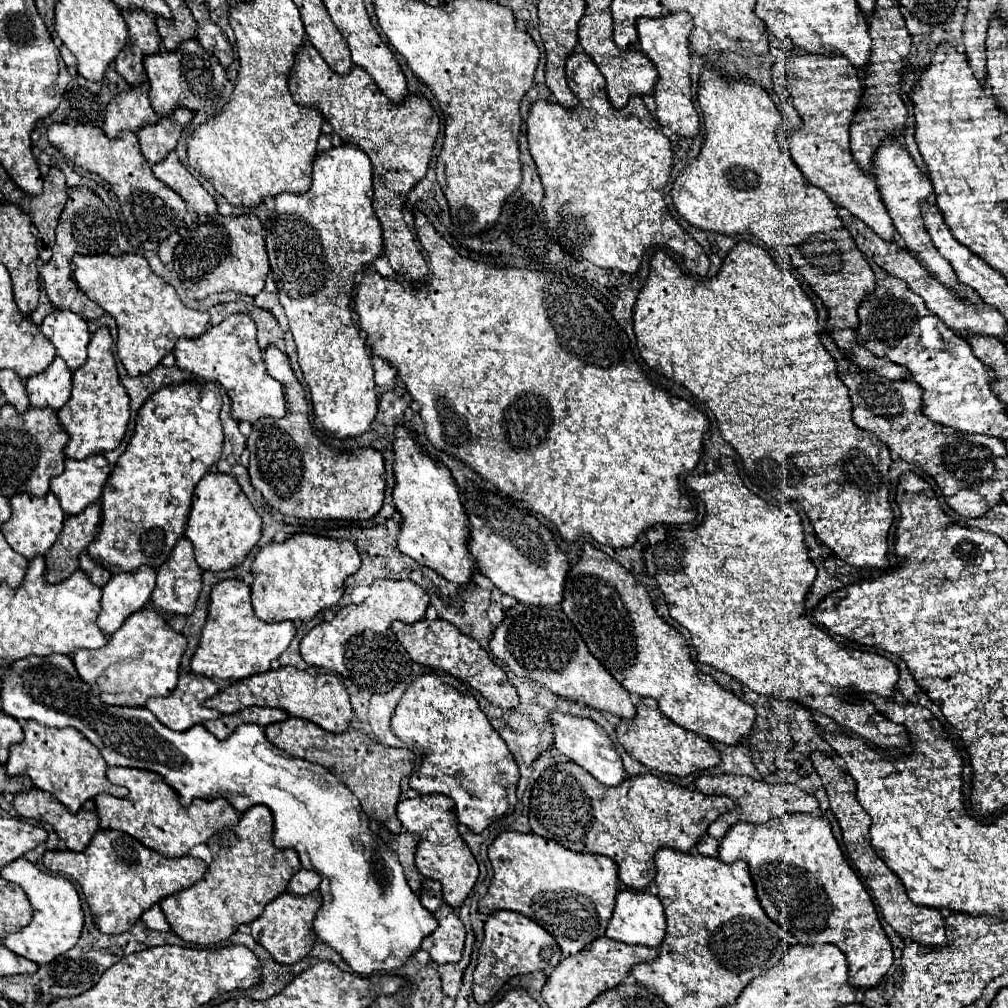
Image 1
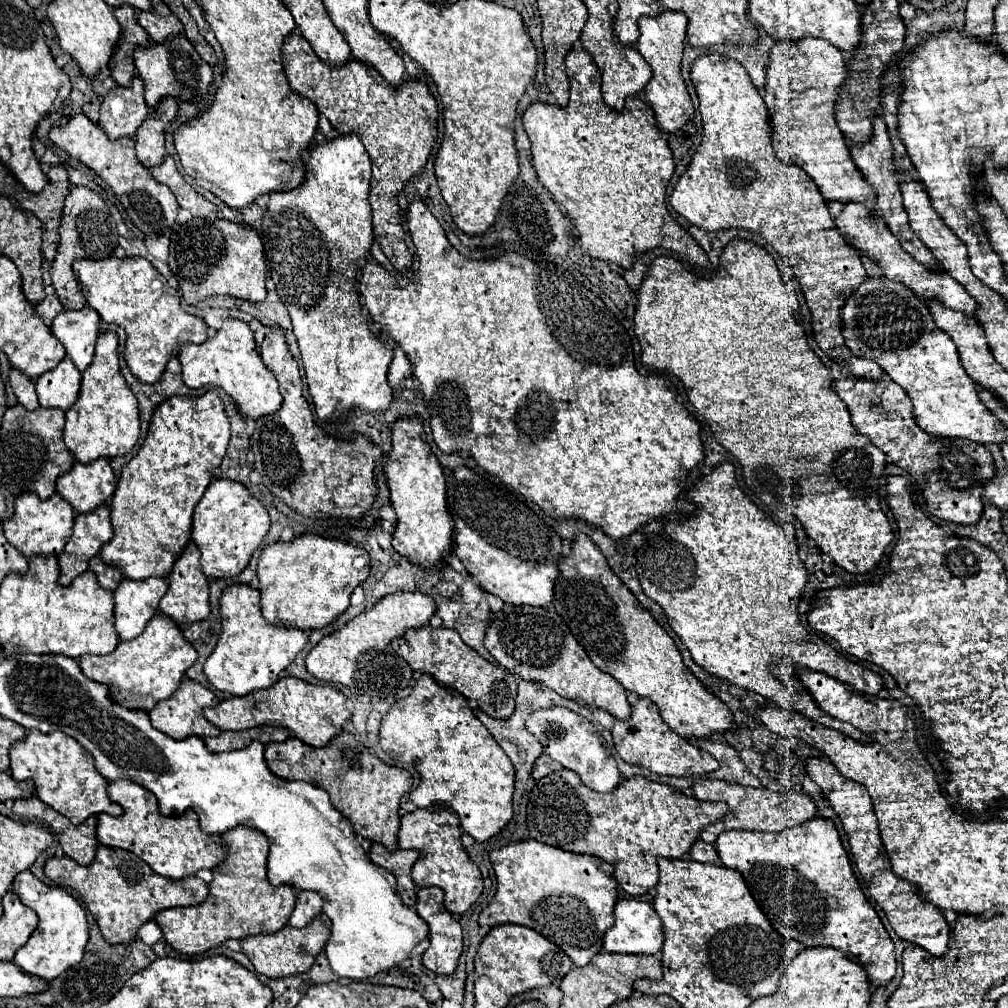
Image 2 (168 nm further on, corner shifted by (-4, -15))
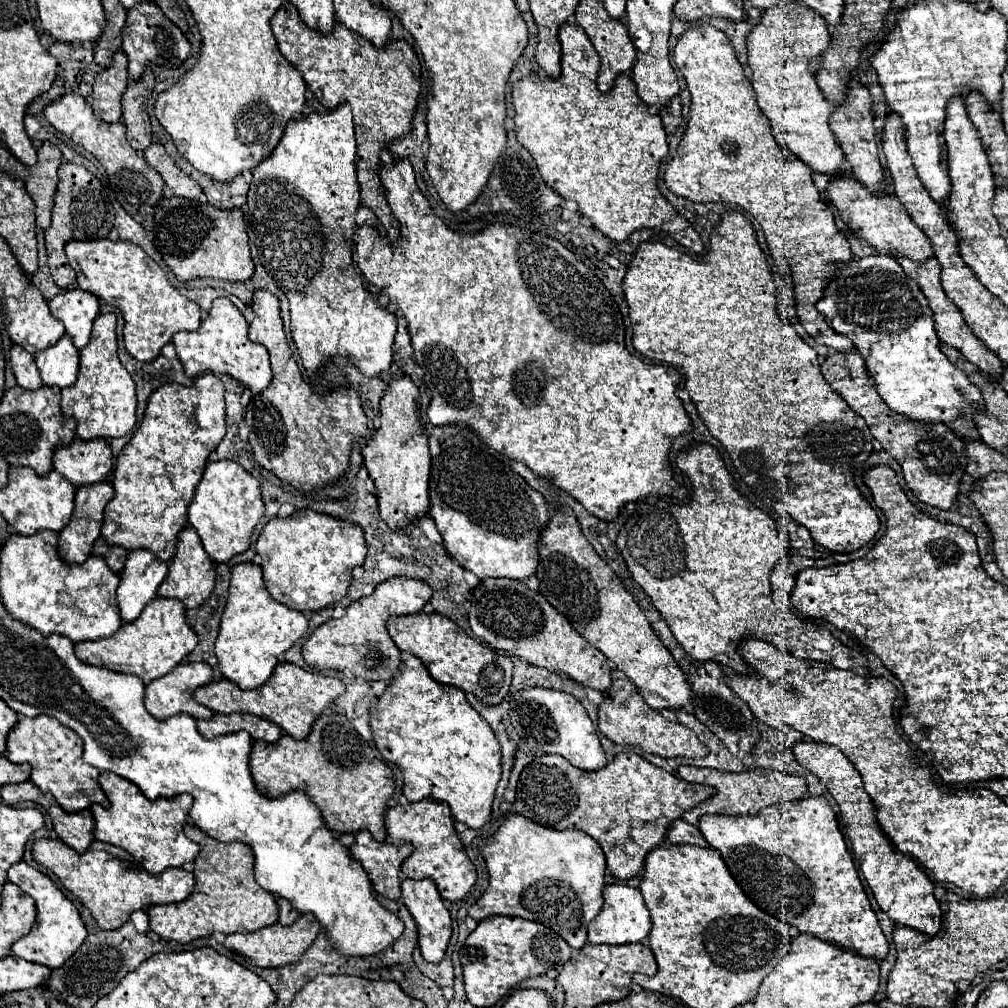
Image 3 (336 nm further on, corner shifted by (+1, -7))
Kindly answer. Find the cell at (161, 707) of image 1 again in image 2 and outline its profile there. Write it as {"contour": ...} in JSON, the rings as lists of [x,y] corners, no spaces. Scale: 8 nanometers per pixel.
{"contour":[[[185,678],[179,688],[175,690],[175,694],[171,694],[167,700],[161,700],[151,712],[151,724],[161,730],[163,734],[175,738],[175,740],[183,740],[187,736],[199,736],[199,738],[207,738],[207,736],[219,736],[219,728],[215,724],[211,724],[205,716],[203,716],[203,708],[205,706],[215,706],[219,700],[217,696],[205,688],[203,684],[199,684],[197,680],[189,680]]]}

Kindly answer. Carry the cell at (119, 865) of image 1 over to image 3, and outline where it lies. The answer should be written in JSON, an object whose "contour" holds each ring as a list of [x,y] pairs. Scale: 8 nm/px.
{"contour":[[[40,838],[34,842],[32,856],[38,864],[54,872],[60,882],[88,908],[104,930],[116,930],[130,920],[130,914],[136,910],[146,910],[154,904],[170,904],[186,900],[194,890],[194,874],[184,868],[168,868],[166,872],[154,876],[142,868],[126,850],[110,846],[106,842],[94,840],[84,854],[76,854],[60,840]]]}

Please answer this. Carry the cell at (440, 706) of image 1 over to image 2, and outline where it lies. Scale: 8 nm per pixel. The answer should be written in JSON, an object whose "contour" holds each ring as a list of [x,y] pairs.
{"contour":[[[421,674],[411,694],[399,702],[395,702],[389,712],[381,720],[381,748],[395,760],[411,764],[419,776],[421,784],[409,794],[409,800],[417,808],[427,808],[429,802],[441,802],[455,810],[461,820],[463,832],[473,836],[477,842],[485,842],[495,836],[513,816],[511,798],[513,798],[513,782],[515,770],[503,748],[493,740],[481,720],[473,714],[467,704],[467,698],[451,688],[439,686],[429,674]]]}

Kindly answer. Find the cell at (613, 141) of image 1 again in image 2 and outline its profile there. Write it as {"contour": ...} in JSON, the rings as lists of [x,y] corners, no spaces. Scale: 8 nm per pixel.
{"contour":[[[571,50],[565,64],[571,84],[569,104],[529,104],[523,128],[531,140],[537,178],[571,216],[579,246],[591,258],[621,268],[631,268],[633,258],[653,246],[673,248],[697,268],[709,268],[705,250],[699,244],[693,248],[691,234],[667,210],[665,192],[675,166],[651,106],[630,96],[621,112],[607,108],[601,98],[601,72],[585,50]]]}

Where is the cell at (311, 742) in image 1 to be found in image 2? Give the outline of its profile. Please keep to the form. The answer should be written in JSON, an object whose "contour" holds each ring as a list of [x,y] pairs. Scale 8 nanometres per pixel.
{"contour":[[[347,732],[335,736],[323,748],[307,746],[297,738],[289,738],[281,744],[267,744],[265,760],[267,768],[271,768],[273,774],[279,774],[281,780],[305,780],[327,790],[331,804],[351,822],[355,834],[379,842],[387,850],[397,850],[399,800],[411,788],[411,774],[407,770],[387,766]]]}

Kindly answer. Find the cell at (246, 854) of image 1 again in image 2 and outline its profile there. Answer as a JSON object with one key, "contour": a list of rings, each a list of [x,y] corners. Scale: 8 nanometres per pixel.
{"contour":[[[231,828],[221,834],[227,846],[227,856],[213,868],[213,880],[209,882],[209,896],[205,902],[187,908],[161,910],[155,916],[163,938],[173,950],[181,954],[201,954],[213,946],[223,944],[229,938],[243,940],[257,934],[273,934],[281,930],[293,912],[295,892],[289,886],[271,886],[267,880],[267,854],[269,840],[257,830]]]}

